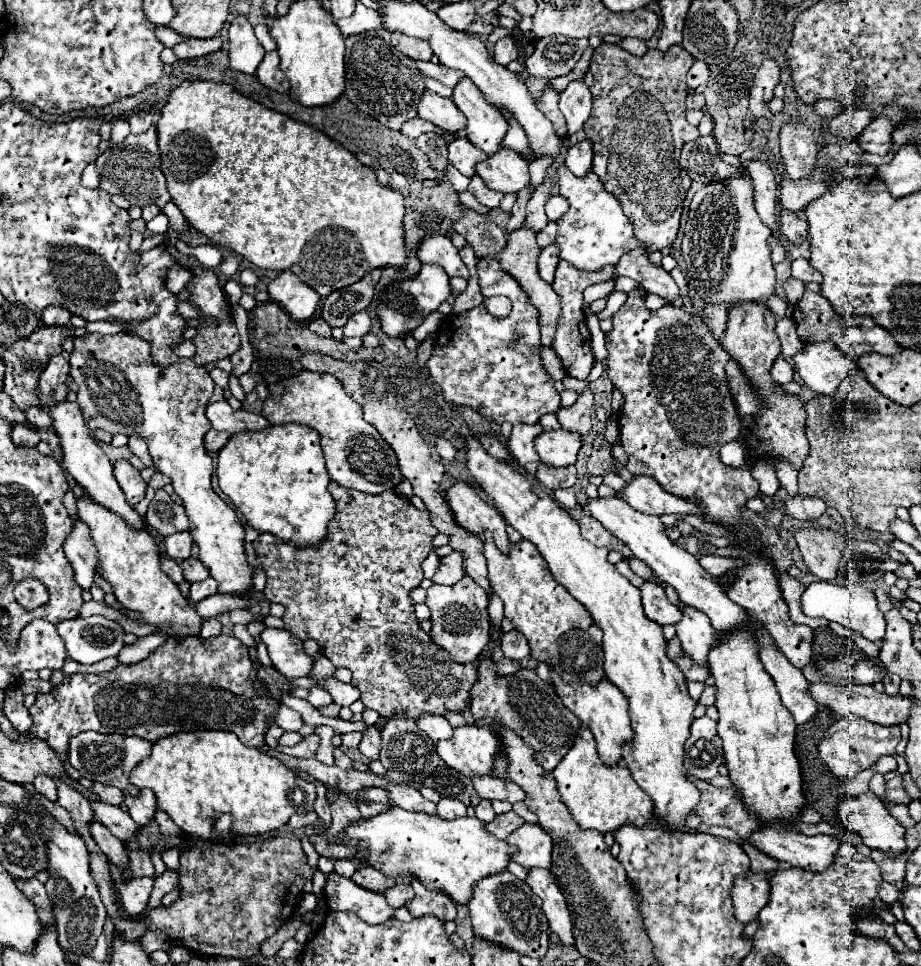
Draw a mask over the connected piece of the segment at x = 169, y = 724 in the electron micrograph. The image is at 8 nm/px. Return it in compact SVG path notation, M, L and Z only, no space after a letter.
M220 634L218 638L202 638L202 636L188 636L184 640L166 640L162 646L158 646L146 660L142 662L136 662L136 664L130 664L130 666L116 666L112 672L102 672L102 674L72 674L72 678L68 678L66 682L62 682L60 686L56 686L50 694L42 694L42 696L36 696L36 702L34 706L28 710L30 716L32 716L32 726L28 730L26 736L30 738L40 738L44 740L60 758L66 758L68 756L68 744L70 744L70 738L78 736L80 732L86 732L86 730L94 730L94 732L100 732L100 734L112 734L112 732L118 732L118 734L126 734L126 736L142 736L150 742L156 742L160 738L166 738L166 736L172 736L172 734L178 734L178 732L194 732L194 730L228 730L228 732L234 732L238 736L238 740L242 740L242 744L246 746L252 746L252 748L260 748L264 746L264 730L266 730L266 718L274 718L276 712L278 712L278 702L272 700L272 696L256 696L254 692L254 682L258 682L256 678L256 670L252 668L252 662L250 662L250 656L248 656L248 648L234 636L224 636Z

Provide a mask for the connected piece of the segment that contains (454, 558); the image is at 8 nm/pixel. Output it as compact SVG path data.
M452 552L448 556L444 556L440 560L440 566L436 570L436 574L432 576L434 584L454 584L458 580L464 578L462 572L462 554L460 552Z

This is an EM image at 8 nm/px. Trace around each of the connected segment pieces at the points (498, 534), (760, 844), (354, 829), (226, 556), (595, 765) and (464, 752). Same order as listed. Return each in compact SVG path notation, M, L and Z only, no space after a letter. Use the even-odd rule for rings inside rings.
M456 482L448 490L448 504L454 516L454 522L468 530L470 534L484 534L490 532L494 536L496 548L502 554L508 554L510 550L510 540L506 534L506 524L502 516L498 516L496 508L490 506L480 498L480 490L474 488L472 484Z
M766 824L758 832L754 832L746 842L756 846L760 852L768 854L770 858L776 858L780 862L788 862L794 868L806 868L812 872L824 872L834 862L836 850L840 846L840 842L834 836L824 836L824 834L804 836L788 826L784 828L782 824Z
M390 808L390 812L350 824L342 842L354 846L366 842L366 846L370 846L370 866L378 868L388 878L418 878L426 888L444 892L456 904L468 904L472 900L474 884L486 876L504 872L516 854L516 848L510 848L510 844L490 834L478 818L464 816L442 820L438 816L400 808Z
M86 334L74 338L74 352L70 354L70 376L80 386L78 406L82 410L86 426L94 432L98 428L110 434L140 436L150 450L156 468L172 478L174 492L182 498L186 516L190 522L190 534L200 548L200 562L208 568L210 576L218 582L218 594L248 596L252 592L252 566L244 552L244 526L236 512L212 490L212 458L204 448L204 434L210 430L210 422L204 414L214 390L214 382L206 368L198 368L190 358L180 358L174 364L160 366L150 356L150 344L132 334L98 336Z
M586 726L580 728L574 746L552 770L552 776L558 784L562 802L582 830L598 830L600 834L606 834L618 830L624 824L642 828L656 822L652 798L634 782L630 770L624 764L618 768L606 768L598 760L594 736Z
M474 724L454 728L454 736L450 740L438 742L438 756L460 774L472 778L472 776L490 776L494 772L494 758L502 750L502 738L494 728L482 726L476 728Z

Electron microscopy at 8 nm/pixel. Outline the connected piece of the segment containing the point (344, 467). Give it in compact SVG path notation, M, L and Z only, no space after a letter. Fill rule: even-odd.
M304 370L290 380L270 384L260 414L274 426L296 422L314 428L322 438L326 470L330 478L344 488L380 494L388 488L396 488L402 480L394 450L382 440L378 430L362 418L362 408L346 396L342 384L338 384L334 376Z

